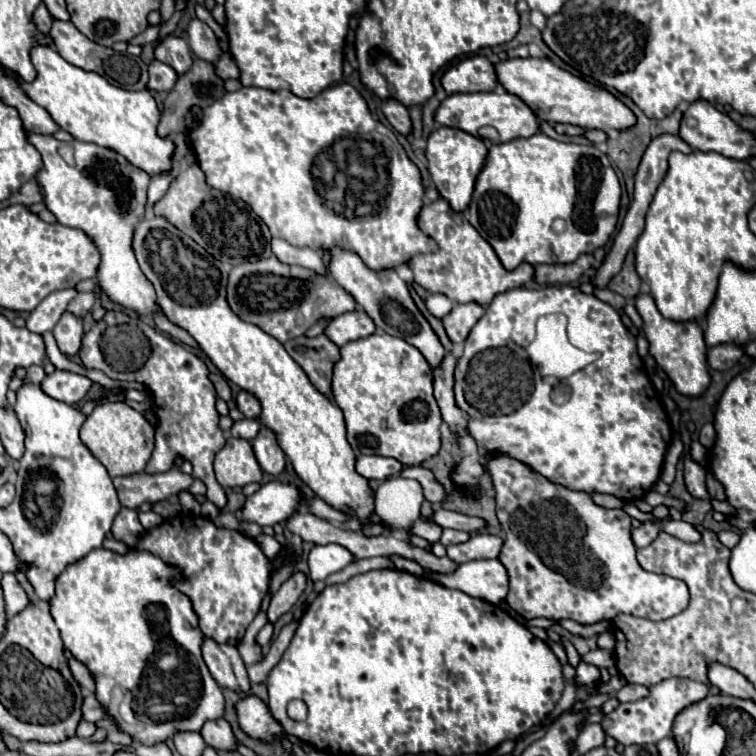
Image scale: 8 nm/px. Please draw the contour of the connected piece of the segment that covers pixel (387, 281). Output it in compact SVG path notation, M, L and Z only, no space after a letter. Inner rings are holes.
M332 249L332 259L328 261L330 275L364 307L364 311L374 319L376 327L382 329L388 335L406 339L410 345L422 351L426 361L436 369L442 365L446 357L446 349L440 343L438 335L432 331L426 317L420 313L416 303L410 297L408 285L398 277L396 271L368 271L364 263L360 263L358 255L352 255L350 251L336 251Z

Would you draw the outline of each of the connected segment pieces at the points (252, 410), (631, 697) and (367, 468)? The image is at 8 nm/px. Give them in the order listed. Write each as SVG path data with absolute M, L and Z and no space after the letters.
M240 391L236 397L238 409L244 413L246 419L256 419L260 415L260 403L254 395L250 395L248 391Z
M626 683L618 693L616 693L616 699L618 701L636 701L636 699L642 699L644 695L648 695L648 689L644 685L634 685L634 683Z
M360 455L356 461L356 471L364 475L366 479L378 479L384 481L388 477L396 477L402 471L402 463L392 457L380 457L380 455Z

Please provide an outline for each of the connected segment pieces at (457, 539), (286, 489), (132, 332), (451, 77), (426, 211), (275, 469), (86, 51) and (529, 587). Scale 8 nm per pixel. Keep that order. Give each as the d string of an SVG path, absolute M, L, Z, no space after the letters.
M444 529L440 543L442 545L454 545L454 543L466 543L470 535L466 531L456 531L456 529Z
M270 481L262 485L260 491L256 491L252 497L246 497L240 509L240 519L258 523L260 527L284 523L298 511L300 499L300 487L282 481Z
M108 311L106 317L82 337L80 359L86 369L104 371L110 379L118 381L140 381L152 393L158 427L156 447L146 465L146 473L170 471L176 459L186 459L194 467L192 477L206 485L208 501L222 509L226 505L226 493L214 477L212 461L224 447L226 439L218 427L220 415L214 407L216 391L208 379L204 361L196 353L184 349L164 333L144 323L140 317L120 311Z
M472 55L450 67L442 75L442 85L448 95L494 91L498 87L498 77L490 59L484 55Z
M446 199L426 205L418 217L418 223L438 243L436 253L412 257L410 263L416 283L430 293L442 293L454 303L478 303L486 307L498 293L522 287L534 279L534 267L530 263L520 263L514 271L506 271L490 243L482 237L478 241L478 231L462 213L454 211Z
M264 425L260 427L258 435L254 437L252 443L252 449L254 449L254 455L262 467L262 471L270 473L270 475L278 475L284 471L284 465L286 465L286 457L282 453L282 449L276 445L276 439L274 439L274 433L270 429L266 429Z
M52 19L52 29L50 29L50 39L54 43L54 49L72 65L86 69L86 71L96 71L98 75L102 75L104 79L108 79L112 85L130 89L130 91L140 91L146 87L148 81L148 67L140 61L140 57L128 55L128 53L116 53L110 47L100 47L98 43L92 43L86 35L82 35L80 31L76 31L76 27L72 27L72 21L60 21L60 19Z
M498 451L488 459L486 469L496 489L496 513L504 531L500 563L508 571L510 591L506 603L524 619L544 617L552 621L572 619L580 625L612 621L618 613L662 621L682 613L688 607L688 587L680 579L644 571L636 561L636 547L630 539L630 515L624 509L604 509L584 491L572 491L552 483L526 463Z

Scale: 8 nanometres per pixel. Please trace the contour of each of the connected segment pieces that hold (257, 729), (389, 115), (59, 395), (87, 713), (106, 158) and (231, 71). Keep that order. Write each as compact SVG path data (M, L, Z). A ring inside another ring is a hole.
M248 695L238 703L238 723L240 727L260 741L270 741L274 737L280 737L284 731L276 719L272 719L266 703L262 703L258 697Z
M394 99L384 101L384 115L386 115L386 119L390 121L390 125L392 125L400 135L408 137L408 135L412 133L410 113L408 113L408 109L406 109L402 103L398 103L398 101L394 101Z
M54 371L52 375L46 375L40 387L46 395L68 405L74 405L86 397L88 389L92 387L92 379L68 371Z
M82 691L82 697L84 697L84 701L82 701L82 719L92 721L92 723L96 723L96 721L100 721L100 719L106 719L104 709L100 707L100 703L96 703L94 693Z
M30 133L28 139L40 151L44 161L36 181L42 187L48 209L62 225L84 231L100 253L98 287L110 297L110 301L138 315L162 313L156 301L156 291L142 273L132 249L134 229L146 213L146 189L150 175L144 169L130 165L120 153L96 143L66 143L34 133ZM60 151L72 151L72 163L68 163Z
M224 53L220 57L220 61L216 63L216 73L222 77L222 79L238 79L240 77L240 69L236 65L236 61L232 59L230 53Z

